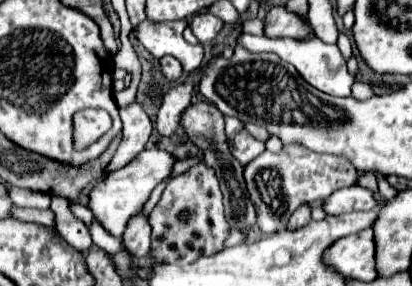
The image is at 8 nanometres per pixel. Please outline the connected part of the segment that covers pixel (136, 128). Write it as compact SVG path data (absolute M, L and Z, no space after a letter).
M137 102L121 110L121 120L123 120L123 140L115 152L115 158L111 158L111 162L107 164L105 172L113 172L123 164L129 164L145 148L151 136L151 120Z

